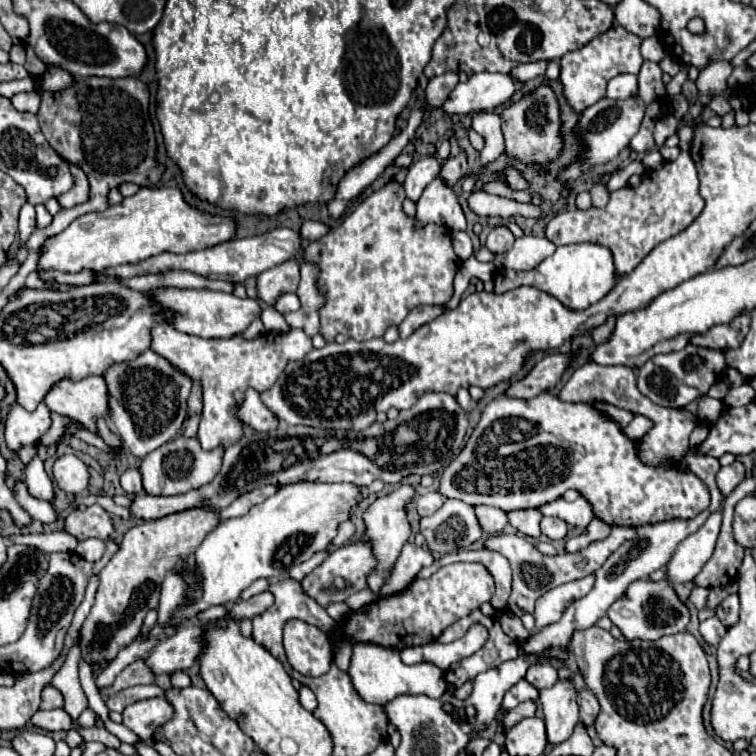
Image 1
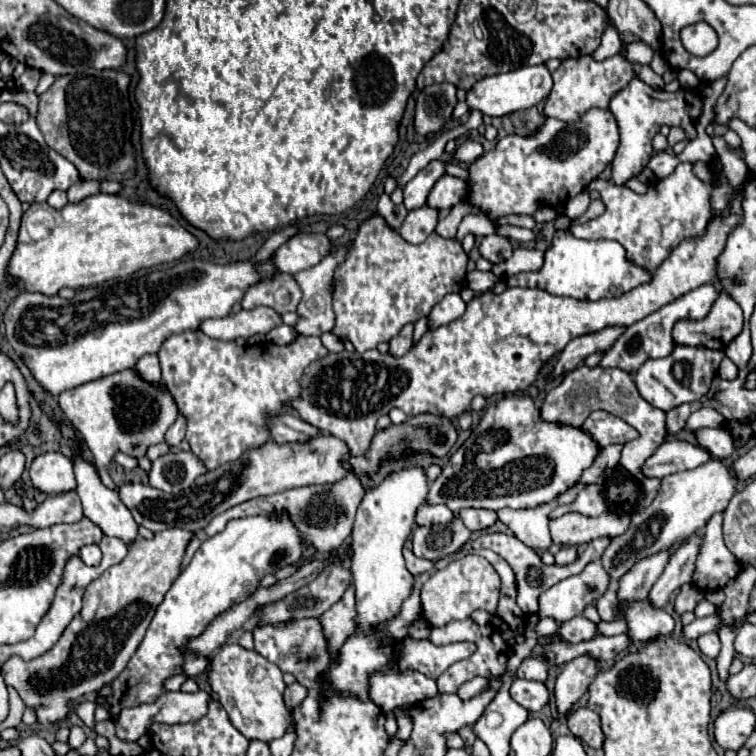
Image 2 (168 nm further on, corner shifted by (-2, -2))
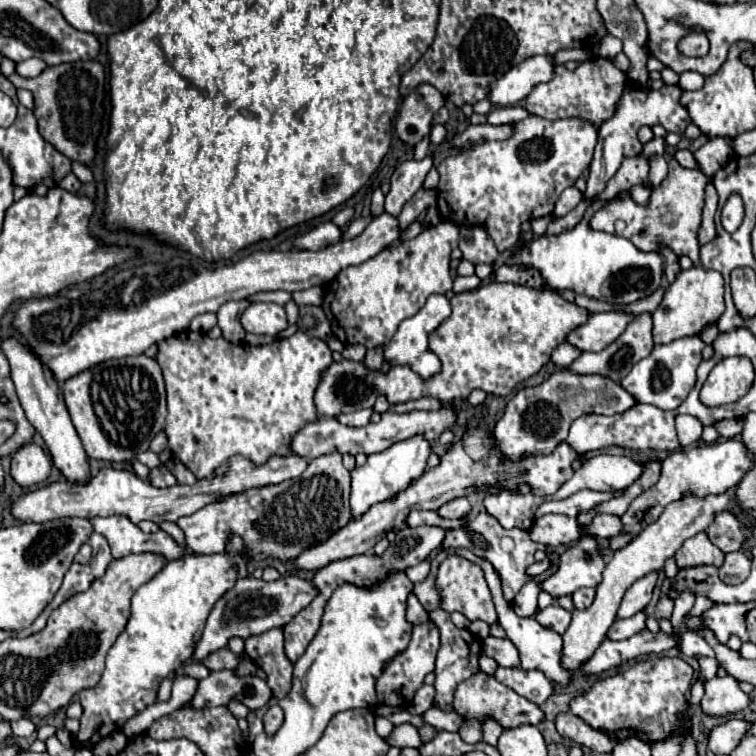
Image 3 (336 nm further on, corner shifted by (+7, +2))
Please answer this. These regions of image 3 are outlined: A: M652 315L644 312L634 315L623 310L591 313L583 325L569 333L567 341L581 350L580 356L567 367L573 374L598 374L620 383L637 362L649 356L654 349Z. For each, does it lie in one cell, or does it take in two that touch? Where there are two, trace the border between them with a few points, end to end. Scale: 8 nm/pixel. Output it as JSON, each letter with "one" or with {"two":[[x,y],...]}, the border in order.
{"A":{"two":[[635,315],[622,333],[601,350],[581,352]]}}

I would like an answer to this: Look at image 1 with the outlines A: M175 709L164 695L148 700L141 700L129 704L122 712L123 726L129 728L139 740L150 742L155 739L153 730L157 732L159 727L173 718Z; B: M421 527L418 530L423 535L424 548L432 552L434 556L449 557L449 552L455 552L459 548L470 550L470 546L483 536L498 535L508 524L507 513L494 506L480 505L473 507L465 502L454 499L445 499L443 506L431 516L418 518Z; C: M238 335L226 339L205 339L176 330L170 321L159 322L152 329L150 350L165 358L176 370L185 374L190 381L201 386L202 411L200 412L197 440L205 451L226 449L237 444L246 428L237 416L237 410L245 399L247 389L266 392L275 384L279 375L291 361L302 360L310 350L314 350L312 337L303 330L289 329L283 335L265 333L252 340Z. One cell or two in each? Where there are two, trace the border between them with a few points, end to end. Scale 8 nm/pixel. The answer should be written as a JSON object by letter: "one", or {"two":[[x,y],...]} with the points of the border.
{"A":"one","B":{"two":[[475,507],[473,510],[474,515],[485,535]]},"C":"one"}

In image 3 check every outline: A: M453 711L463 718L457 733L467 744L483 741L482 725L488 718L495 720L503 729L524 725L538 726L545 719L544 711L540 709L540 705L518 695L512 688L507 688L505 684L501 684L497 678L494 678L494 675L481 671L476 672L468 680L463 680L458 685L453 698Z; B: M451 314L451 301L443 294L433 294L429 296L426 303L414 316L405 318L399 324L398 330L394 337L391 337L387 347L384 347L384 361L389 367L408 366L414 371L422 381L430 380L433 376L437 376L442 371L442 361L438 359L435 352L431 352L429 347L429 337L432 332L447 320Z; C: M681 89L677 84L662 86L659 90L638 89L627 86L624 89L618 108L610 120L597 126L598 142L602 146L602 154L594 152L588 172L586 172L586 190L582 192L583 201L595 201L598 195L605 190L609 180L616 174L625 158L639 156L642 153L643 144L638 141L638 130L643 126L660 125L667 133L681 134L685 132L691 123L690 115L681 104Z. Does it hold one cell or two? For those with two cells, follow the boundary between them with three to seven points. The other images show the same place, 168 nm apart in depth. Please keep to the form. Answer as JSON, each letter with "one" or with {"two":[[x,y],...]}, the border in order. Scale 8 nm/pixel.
{"A":"one","B":"one","C":"one"}

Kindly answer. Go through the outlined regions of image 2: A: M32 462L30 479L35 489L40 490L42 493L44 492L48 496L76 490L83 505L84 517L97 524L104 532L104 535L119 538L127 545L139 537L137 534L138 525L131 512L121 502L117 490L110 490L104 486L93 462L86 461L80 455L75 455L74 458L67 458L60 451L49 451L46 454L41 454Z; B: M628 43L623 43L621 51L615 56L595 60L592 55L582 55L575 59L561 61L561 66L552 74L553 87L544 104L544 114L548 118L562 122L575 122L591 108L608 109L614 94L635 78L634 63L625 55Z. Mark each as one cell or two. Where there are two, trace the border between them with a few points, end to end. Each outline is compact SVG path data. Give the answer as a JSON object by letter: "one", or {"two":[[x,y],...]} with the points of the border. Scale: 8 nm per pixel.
{"A":{"two":[[73,458],[74,474],[75,489]]},"B":"one"}

